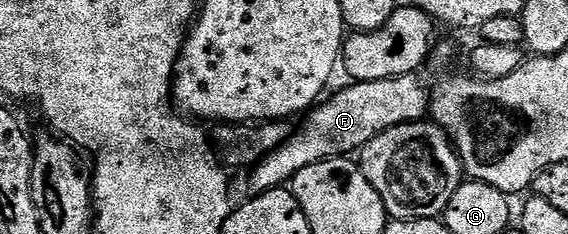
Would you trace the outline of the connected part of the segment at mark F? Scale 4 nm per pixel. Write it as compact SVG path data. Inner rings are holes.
M411 74L396 78L384 78L380 82L350 82L347 83L347 88L340 89L335 96L327 95L321 103L309 109L301 117L302 125L295 132L293 129L277 148L272 149L267 156L263 156L257 164L253 165L251 172L254 173L250 176L250 184L254 187L253 191L255 193L267 192L269 188L289 185L294 176L300 174L300 170L304 170L304 166L312 166L321 160L349 157L361 150L369 140L376 138L376 134L380 134L392 126L421 121L427 115L431 93L417 80L418 78L417 75Z

